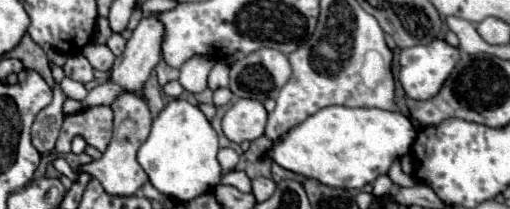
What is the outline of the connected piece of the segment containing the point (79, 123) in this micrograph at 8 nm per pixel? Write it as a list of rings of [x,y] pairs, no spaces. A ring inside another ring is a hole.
[[[92,107],[90,111],[80,111],[64,117],[60,137],[56,141],[58,153],[70,153],[74,137],[82,137],[88,145],[98,151],[106,151],[112,137],[112,109],[110,107]]]

